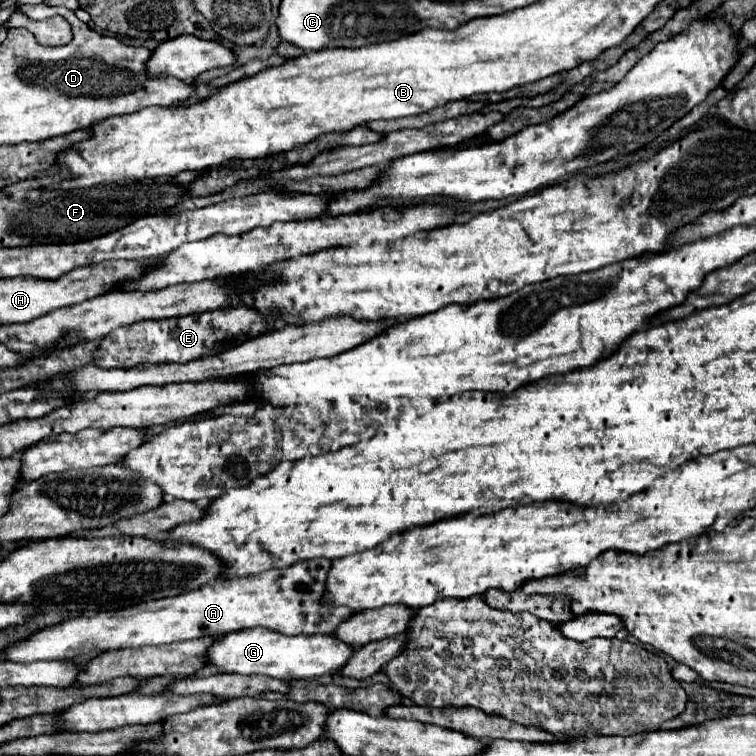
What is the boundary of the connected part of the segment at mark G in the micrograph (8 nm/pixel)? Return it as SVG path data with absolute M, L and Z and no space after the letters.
M242 629L220 637L208 649L208 665L222 669L222 673L268 675L284 681L310 679L340 671L352 657L352 645L344 645L336 635L284 635L272 629Z

